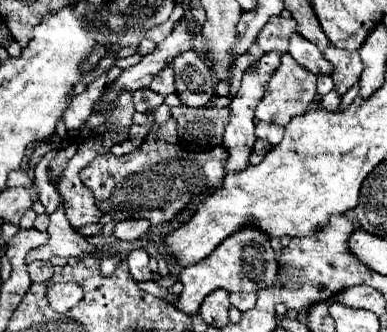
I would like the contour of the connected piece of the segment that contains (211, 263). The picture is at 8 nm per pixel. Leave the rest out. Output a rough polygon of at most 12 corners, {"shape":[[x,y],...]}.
{"shape":[[244,227],[202,263],[180,269],[174,307],[196,315],[216,289],[256,293],[278,263],[260,229]]}

